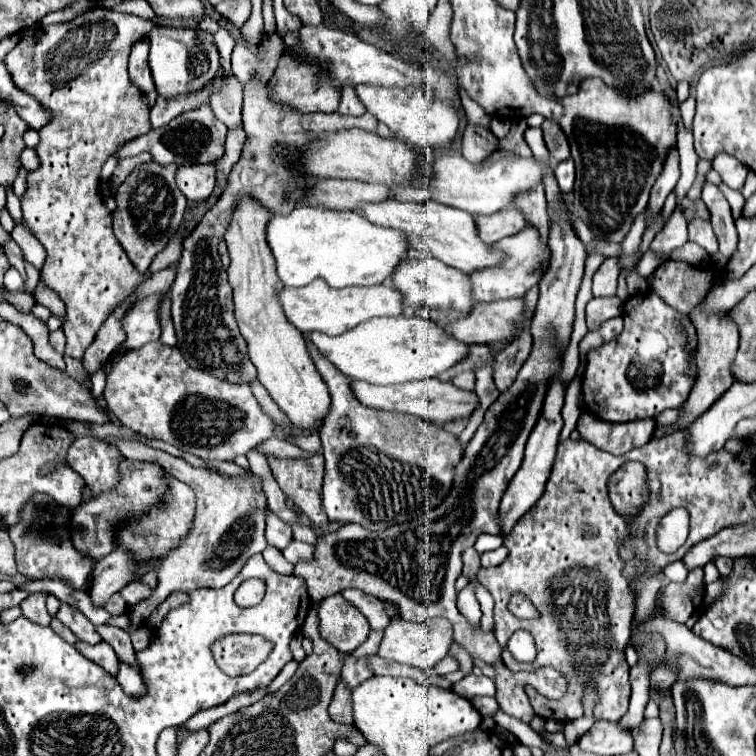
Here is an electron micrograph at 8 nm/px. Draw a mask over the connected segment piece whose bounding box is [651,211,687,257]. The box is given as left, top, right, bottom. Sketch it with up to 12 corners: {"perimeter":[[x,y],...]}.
{"perimeter":[[675,211],[651,241],[667,257],[687,241],[687,219]]}

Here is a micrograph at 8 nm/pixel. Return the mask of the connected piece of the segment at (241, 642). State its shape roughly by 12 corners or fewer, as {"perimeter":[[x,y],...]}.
{"perimeter":[[227,635],[213,647],[227,675],[251,673],[271,651],[259,635]]}

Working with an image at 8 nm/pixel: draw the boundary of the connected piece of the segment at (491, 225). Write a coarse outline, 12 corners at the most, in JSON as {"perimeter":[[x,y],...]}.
{"perimeter":[[511,207],[489,217],[477,215],[477,231],[491,245],[525,227]]}

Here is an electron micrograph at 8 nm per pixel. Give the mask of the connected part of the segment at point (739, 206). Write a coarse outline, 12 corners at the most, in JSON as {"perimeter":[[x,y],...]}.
{"perimeter":[[725,183],[719,185],[729,199],[733,217],[743,215],[745,199],[739,191],[731,191]]}

